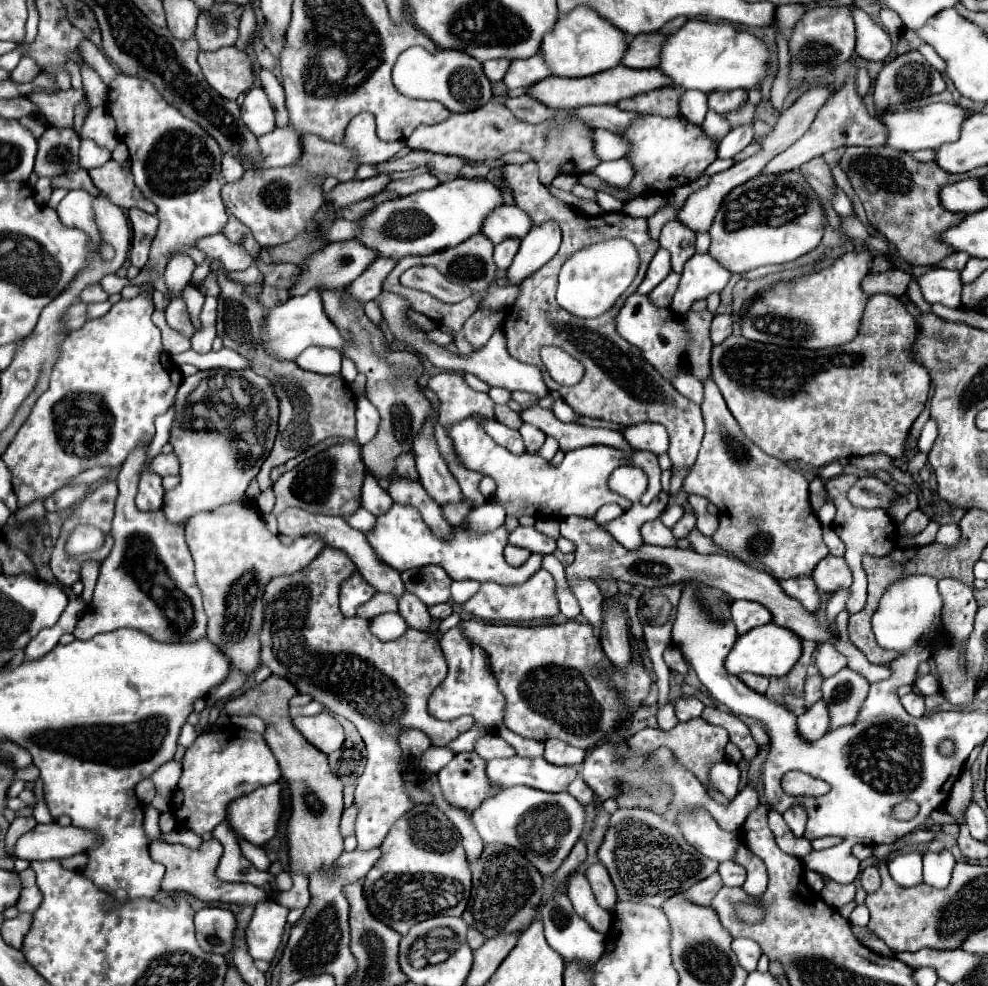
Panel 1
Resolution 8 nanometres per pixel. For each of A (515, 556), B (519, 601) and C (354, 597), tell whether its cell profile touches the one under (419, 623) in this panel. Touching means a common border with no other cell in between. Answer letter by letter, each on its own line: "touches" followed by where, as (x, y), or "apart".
A: apart
B: apart
C: apart

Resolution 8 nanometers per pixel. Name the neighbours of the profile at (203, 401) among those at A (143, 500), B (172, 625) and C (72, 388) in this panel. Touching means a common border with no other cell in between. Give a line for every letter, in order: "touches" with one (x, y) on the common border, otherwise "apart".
A: touches (163, 500)
B: touches (168, 519)
C: touches (176, 391)

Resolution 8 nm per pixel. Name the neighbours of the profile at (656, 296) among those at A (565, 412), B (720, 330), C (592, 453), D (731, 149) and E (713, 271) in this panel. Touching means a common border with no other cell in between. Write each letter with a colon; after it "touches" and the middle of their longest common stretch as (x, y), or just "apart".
A: apart
B: apart
C: apart
D: apart
E: touches (674, 291)

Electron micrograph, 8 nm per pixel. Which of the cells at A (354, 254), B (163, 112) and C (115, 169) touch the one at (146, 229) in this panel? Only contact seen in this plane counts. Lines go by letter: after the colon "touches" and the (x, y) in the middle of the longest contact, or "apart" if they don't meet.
A: apart
B: touches (152, 239)
C: touches (142, 210)

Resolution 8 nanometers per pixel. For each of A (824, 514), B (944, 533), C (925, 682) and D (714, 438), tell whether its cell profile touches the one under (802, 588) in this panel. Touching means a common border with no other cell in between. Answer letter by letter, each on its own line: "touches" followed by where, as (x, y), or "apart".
A: apart
B: apart
C: apart
D: touches (794, 576)

